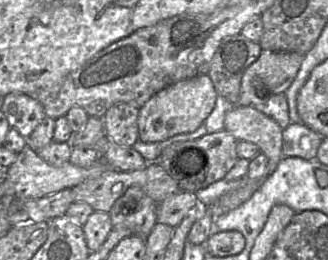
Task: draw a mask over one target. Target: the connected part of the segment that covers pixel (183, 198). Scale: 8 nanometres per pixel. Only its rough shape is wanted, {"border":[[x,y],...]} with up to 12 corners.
{"border":[[180,190],[158,203],[157,222],[175,228],[197,204]]}

